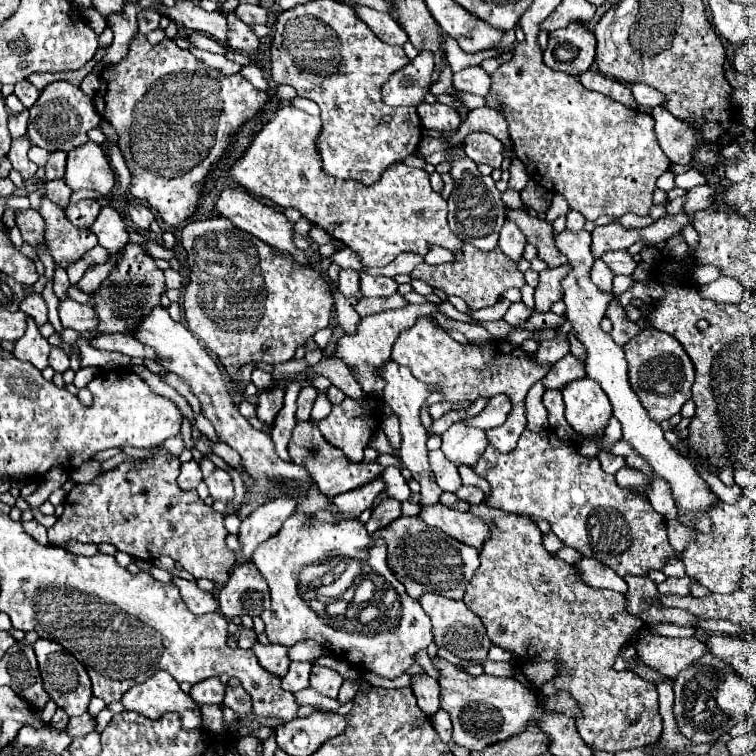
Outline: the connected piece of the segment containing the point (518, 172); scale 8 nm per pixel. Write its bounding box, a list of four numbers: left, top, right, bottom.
[509,158,529,190]

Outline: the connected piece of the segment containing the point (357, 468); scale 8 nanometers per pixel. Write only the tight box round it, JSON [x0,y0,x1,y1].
[287,420,383,498]

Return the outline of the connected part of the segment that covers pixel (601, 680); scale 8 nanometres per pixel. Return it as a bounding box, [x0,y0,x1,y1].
[463,502,663,754]

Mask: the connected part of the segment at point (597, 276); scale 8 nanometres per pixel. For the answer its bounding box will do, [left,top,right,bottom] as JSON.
[591,260,613,290]

